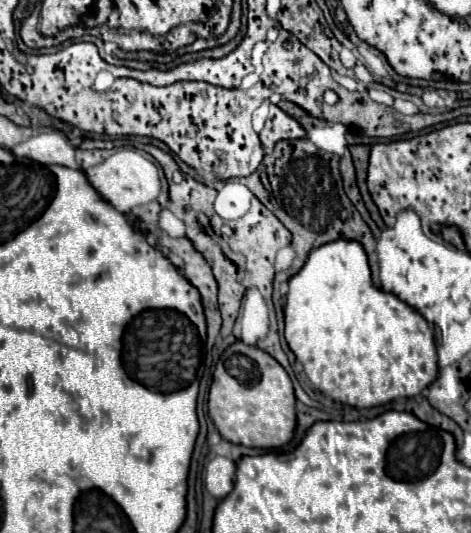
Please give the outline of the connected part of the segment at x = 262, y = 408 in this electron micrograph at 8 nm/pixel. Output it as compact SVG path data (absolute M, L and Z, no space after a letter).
M244 343L242 351L246 351L246 357L250 357L260 369L258 383L244 385L236 377L232 377L222 363L218 363L208 393L208 415L220 435L230 443L258 449L278 449L292 439L296 427L296 397L292 381L284 367L266 351Z

